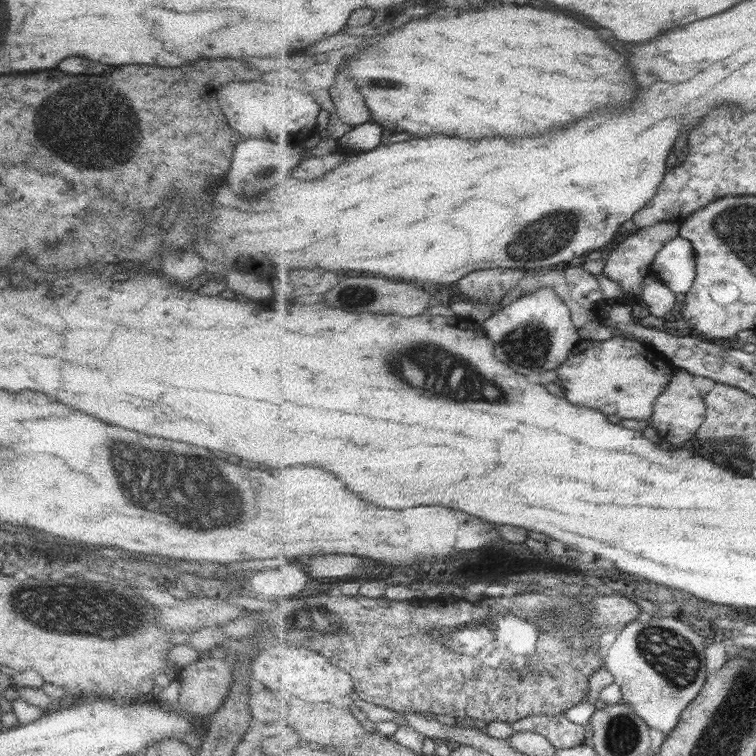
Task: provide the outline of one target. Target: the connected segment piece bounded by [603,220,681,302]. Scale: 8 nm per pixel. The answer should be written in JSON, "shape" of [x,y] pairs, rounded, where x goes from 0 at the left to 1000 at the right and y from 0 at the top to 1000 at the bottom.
{"shape":[[[874,294],[861,302],[844,303],[843,307],[829,313],[804,339],[799,351],[798,362],[808,373],[816,373],[823,381],[823,390],[819,393],[825,399],[840,399],[837,392],[852,392],[852,372],[864,362],[862,352],[868,347],[869,337],[874,329],[892,315],[899,312],[898,294]]]}

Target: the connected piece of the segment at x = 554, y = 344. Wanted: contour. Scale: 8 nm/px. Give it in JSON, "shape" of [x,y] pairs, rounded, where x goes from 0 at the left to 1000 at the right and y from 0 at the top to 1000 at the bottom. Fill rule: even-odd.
{"shape":[[[722,380],[671,399],[636,430],[636,435],[655,451],[657,471],[663,471],[668,481],[684,487],[684,492],[694,497],[737,489],[750,479],[769,451],[767,435],[758,429],[753,405],[739,396],[731,381]]]}

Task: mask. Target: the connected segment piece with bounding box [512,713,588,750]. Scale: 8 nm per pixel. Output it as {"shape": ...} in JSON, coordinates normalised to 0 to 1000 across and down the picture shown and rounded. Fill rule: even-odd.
{"shape":[[[716,946],[700,947],[677,958],[680,968],[710,968],[722,974],[726,981],[738,992],[761,989],[775,980],[775,968],[771,959],[761,958],[751,947]]]}

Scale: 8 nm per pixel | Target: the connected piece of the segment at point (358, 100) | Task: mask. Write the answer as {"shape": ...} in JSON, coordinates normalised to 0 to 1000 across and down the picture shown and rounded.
{"shape":[[[462,77],[448,87],[448,98],[446,98],[446,108],[438,119],[440,124],[440,132],[443,132],[443,140],[447,146],[447,152],[454,161],[459,164],[466,164],[468,168],[475,167],[475,164],[483,164],[493,156],[491,146],[485,143],[483,138],[483,130],[480,124],[475,122],[472,111],[467,106],[462,106],[456,90],[462,85]]]}

